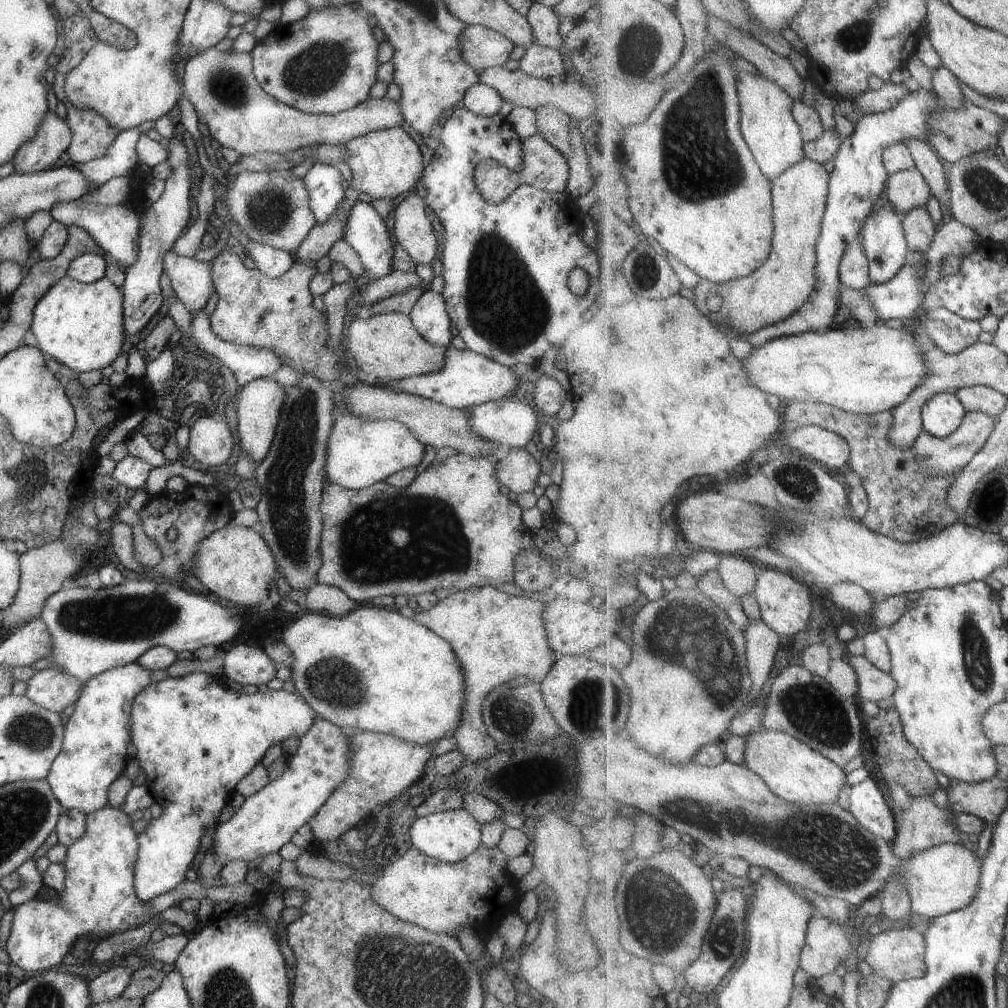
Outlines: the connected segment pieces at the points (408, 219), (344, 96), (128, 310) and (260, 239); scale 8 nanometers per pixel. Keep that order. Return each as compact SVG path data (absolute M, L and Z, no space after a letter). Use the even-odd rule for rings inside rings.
M415 193L403 198L393 210L393 238L417 264L429 264L438 242L425 215L425 204Z
M346 4L309 11L303 18L292 23L277 24L249 52L254 77L270 97L310 115L330 115L353 108L368 97L379 66L375 57L378 43L371 35L370 22L368 14L354 4Z
M178 129L168 140L166 155L170 172L164 180L161 196L146 207L139 215L138 256L134 263L125 268L122 289L122 319L124 334L135 334L143 328L157 312L163 296L159 289L159 276L162 273L164 254L169 251L175 240L181 236L187 218L189 218L189 164L187 147L183 143L183 132Z
M240 170L225 194L231 221L253 242L290 253L308 230L317 224L308 208L308 190L302 179L289 171Z

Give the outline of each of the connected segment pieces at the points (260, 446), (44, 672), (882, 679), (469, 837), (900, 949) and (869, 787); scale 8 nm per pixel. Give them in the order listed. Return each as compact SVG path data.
M270 376L257 377L246 382L237 390L236 418L239 446L253 461L258 462L265 456L269 445L273 440L278 423L280 408L286 393L285 387L281 387Z
M44 667L26 680L25 696L37 706L60 713L80 695L82 681L57 667Z
M849 654L849 662L859 679L860 700L870 700L877 703L893 698L898 686L891 673L883 672L871 664L865 655Z
M463 807L417 817L408 834L420 853L448 863L460 861L480 845L480 824Z
M914 927L883 931L871 936L871 942L866 953L865 961L871 966L873 973L889 979L892 983L923 978L928 971L926 952L928 946L924 933Z
M868 777L849 787L849 810L867 830L892 844L898 831L890 804L879 786Z

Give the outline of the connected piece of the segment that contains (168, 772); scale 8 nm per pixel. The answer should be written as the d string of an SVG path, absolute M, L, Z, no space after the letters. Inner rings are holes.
M192 673L181 678L167 677L165 680L149 683L141 692L138 692L133 697L130 706L130 741L133 743L133 746L135 746L135 750L137 750L137 752L135 752L135 759L141 770L145 773L145 784L148 787L148 791L152 794L157 806L161 807L160 815L156 818L151 818L144 830L136 834L138 847L134 864L133 884L138 899L141 899L145 903L154 896L171 890L171 888L177 886L177 884L184 879L183 874L185 874L188 868L193 866L192 861L196 854L199 853L197 850L199 847L199 838L203 836L203 833L208 828L215 826L220 811L228 804L229 796L233 793L237 782L257 763L261 762L265 751L270 746L273 746L275 742L279 742L280 746L282 746L285 744L284 741L288 738L299 739L306 730L309 730L316 716L316 712L303 700L303 697L296 692L286 692L282 689L271 691L267 689L264 692L257 690L251 694L238 693L228 689L226 686L222 686L217 678L205 673Z

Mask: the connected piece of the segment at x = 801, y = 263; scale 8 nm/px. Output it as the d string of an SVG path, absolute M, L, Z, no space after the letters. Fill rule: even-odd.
M803 159L786 170L772 184L774 200L774 237L772 253L765 264L745 277L717 284L698 281L692 290L697 310L725 336L725 327L741 337L792 317L816 289L818 256L816 246L821 236L822 222L828 206L830 174L821 163Z

